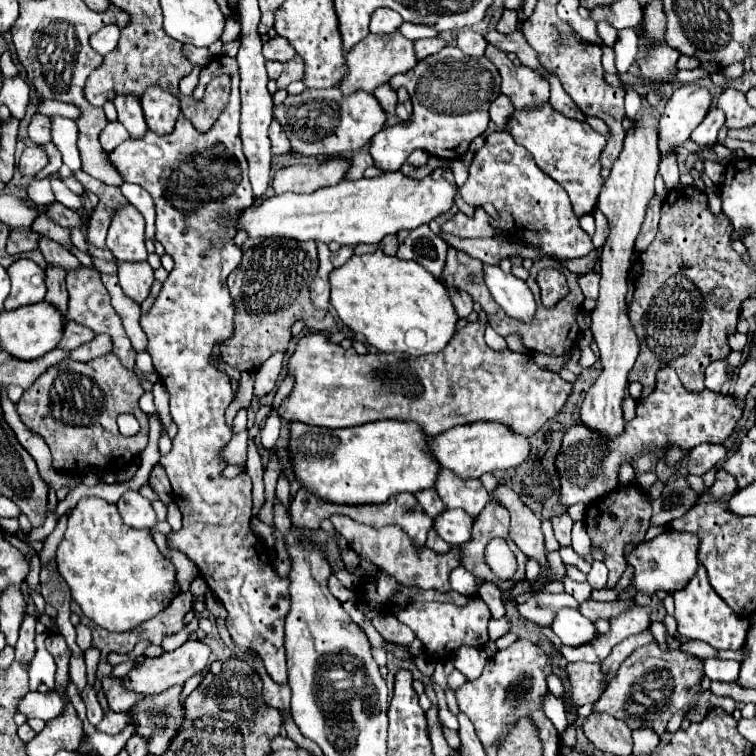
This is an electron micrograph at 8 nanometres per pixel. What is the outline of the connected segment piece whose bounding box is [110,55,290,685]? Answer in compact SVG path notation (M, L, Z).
M222 55L222 57L218 57L218 63L226 63L226 65L224 65L224 67L226 67L226 75L232 77L232 95L230 95L228 107L220 113L218 121L212 125L210 131L200 133L198 129L192 127L192 123L188 123L186 117L180 115L180 119L176 121L176 127L174 127L174 131L172 131L170 135L160 137L160 135L148 131L148 133L144 135L144 139L138 139L138 141L126 139L124 143L120 143L114 151L110 151L110 163L114 165L114 169L120 173L120 177L122 177L124 181L128 181L128 183L138 183L140 187L144 187L144 189L154 197L154 203L156 203L156 239L164 245L166 253L174 259L174 269L170 271L168 279L164 281L162 291L160 291L160 295L156 297L152 309L150 309L146 315L140 317L140 325L142 325L144 333L148 335L148 349L146 349L146 351L152 355L154 367L156 367L156 371L158 371L162 383L166 385L166 389L168 389L168 393L170 393L170 413L172 413L172 419L174 419L174 423L176 423L176 427L178 427L178 435L172 439L172 449L170 449L168 455L164 455L164 457L160 459L160 463L164 465L164 469L166 469L166 473L168 473L168 479L170 479L170 483L172 483L174 501L176 501L176 505L178 505L180 511L182 511L182 529L180 529L180 531L172 531L172 533L166 537L166 541L168 541L168 547L170 547L170 549L176 549L176 551L184 553L188 559L192 559L192 561L196 563L196 567L200 569L200 575L202 575L204 581L210 585L212 593L214 593L214 595L222 601L222 605L226 607L226 611L228 611L228 621L226 621L226 625L228 625L228 631L230 631L230 635L232 635L232 641L234 641L240 649L244 649L244 651L254 651L254 653L258 653L260 659L264 661L264 667L266 667L268 675L270 675L276 683L284 685L284 683L286 683L284 619L286 619L286 615L288 615L288 611L290 611L290 591L288 591L288 589L290 589L290 581L276 575L274 565L272 565L272 559L270 559L270 555L268 555L268 549L266 549L264 543L262 543L260 539L256 539L256 535L250 531L250 519L252 519L252 481L250 481L250 477L248 477L248 475L238 475L238 477L234 477L234 479L224 479L224 477L220 477L220 475L222 475L222 469L224 469L226 465L220 463L220 459L218 459L220 447L224 447L224 443L228 443L228 439L232 437L232 429L228 427L224 413L226 413L228 405L230 405L232 399L234 399L234 391L232 391L232 387L230 387L228 375L222 373L222 371L216 371L208 361L210 361L214 343L226 341L226 339L232 335L234 303L232 303L232 297L230 297L230 293L228 293L226 279L228 279L228 275L240 265L242 251L232 243L234 231L232 231L232 235L228 235L226 231L220 231L220 227L208 225L208 219L210 219L212 215L216 215L216 211L240 211L240 207L248 207L248 203L254 203L254 195L252 195L252 187L250 187L250 179L248 179L248 163L246 163L246 157L244 157L244 153L242 153L242 141L240 141L240 91L238 91L240 73L238 73L238 61L232 59L232 57L228 57L228 55Z

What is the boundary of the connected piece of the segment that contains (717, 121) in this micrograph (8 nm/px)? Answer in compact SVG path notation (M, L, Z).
M714 107L708 111L704 121L692 131L690 139L702 147L712 145L712 143L716 143L716 137L718 137L718 131L722 125L724 125L724 113L718 107Z

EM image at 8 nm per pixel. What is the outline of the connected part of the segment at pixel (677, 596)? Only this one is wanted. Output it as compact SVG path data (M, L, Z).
M698 565L696 575L688 581L688 585L682 591L674 591L674 605L676 605L676 623L678 631L686 639L698 639L710 643L714 649L740 649L744 647L744 639L748 633L750 623L742 621L726 603L724 599L712 589L706 569Z

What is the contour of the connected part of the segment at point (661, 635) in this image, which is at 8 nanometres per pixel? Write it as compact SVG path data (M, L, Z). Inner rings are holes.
M652 623L652 633L654 633L656 641L658 641L658 647L660 647L662 651L668 651L670 647L668 647L668 643L666 643L666 637L668 637L666 627L664 627L662 623Z

